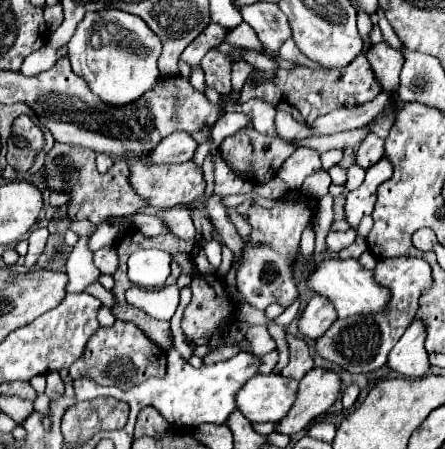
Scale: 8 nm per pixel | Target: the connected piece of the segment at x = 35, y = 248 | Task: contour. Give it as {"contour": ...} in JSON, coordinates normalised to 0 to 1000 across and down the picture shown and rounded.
{"contour":[[[90,506],[90,510],[76,510],[72,519],[67,519],[67,528],[63,528],[63,537],[67,537],[67,555],[54,572],[54,590],[58,595],[72,595],[76,586],[81,586],[81,577],[90,572],[90,563],[99,559],[99,546],[103,546],[103,532],[108,532],[108,510],[103,506]]]}

